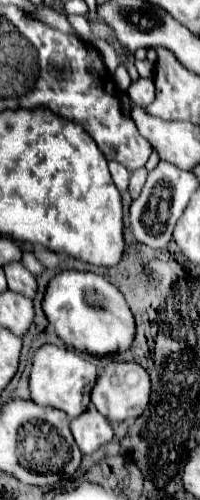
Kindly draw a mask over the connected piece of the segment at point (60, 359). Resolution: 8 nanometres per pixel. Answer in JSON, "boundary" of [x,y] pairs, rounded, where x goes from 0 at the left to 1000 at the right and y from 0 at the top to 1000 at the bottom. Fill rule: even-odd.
{"boundary":[[[215,690],[165,710],[165,730],[145,746],[145,786],[155,798],[195,810],[265,810],[345,830],[345,838],[405,830],[445,810],[445,782],[495,750],[495,738],[425,722],[405,710],[335,694],[285,690]]]}

